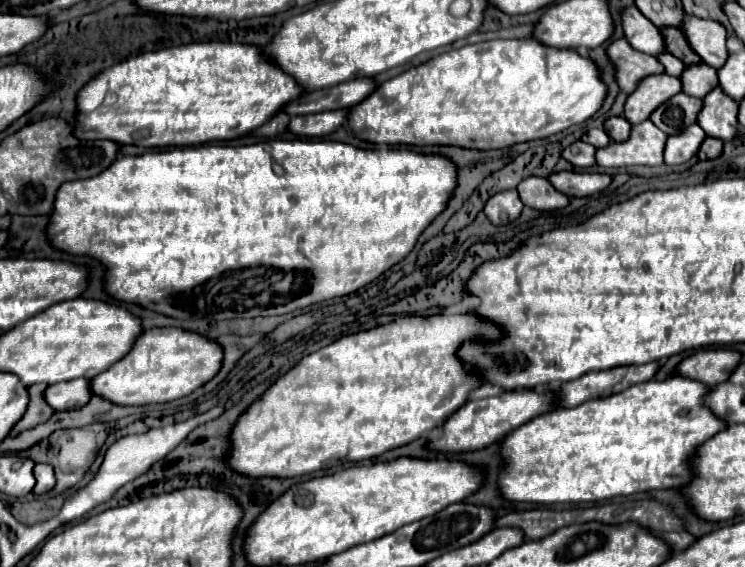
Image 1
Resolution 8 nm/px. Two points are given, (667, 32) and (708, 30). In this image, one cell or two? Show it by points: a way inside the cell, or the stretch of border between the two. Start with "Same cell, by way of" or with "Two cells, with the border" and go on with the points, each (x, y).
Two cells, with the border (680, 28), (688, 40), (688, 45), (701, 59), (701, 62)

